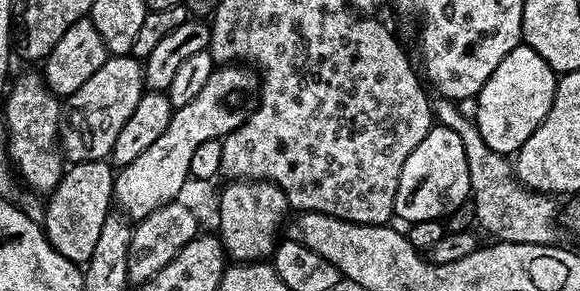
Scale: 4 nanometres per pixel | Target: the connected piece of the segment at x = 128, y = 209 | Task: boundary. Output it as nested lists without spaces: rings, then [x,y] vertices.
[[[215,66],[212,77],[208,77],[204,89],[200,89],[200,93],[196,93],[196,97],[192,97],[192,101],[188,101],[188,105],[174,108],[174,115],[168,121],[168,129],[164,133],[160,133],[158,140],[152,141],[152,145],[148,145],[148,149],[144,149],[144,153],[140,153],[140,157],[136,157],[136,161],[132,161],[115,174],[114,203],[117,210],[131,220],[137,221],[148,217],[148,213],[160,209],[165,203],[175,202],[181,196],[178,194],[181,193],[186,179],[191,178],[190,166],[196,149],[199,145],[204,145],[204,141],[222,140],[229,131],[235,131],[240,125],[244,125],[244,121],[248,121],[250,114],[258,108],[259,90],[259,72],[249,66]]]

